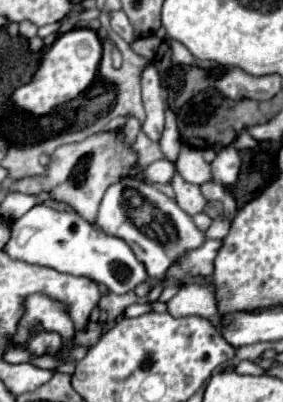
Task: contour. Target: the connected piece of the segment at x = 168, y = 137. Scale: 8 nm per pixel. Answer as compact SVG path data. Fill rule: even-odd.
M166 108L166 126L160 138L160 148L164 152L164 158L170 158L172 162L178 156L182 142L180 142L180 134L178 134L178 126L176 126L176 114L172 108Z

